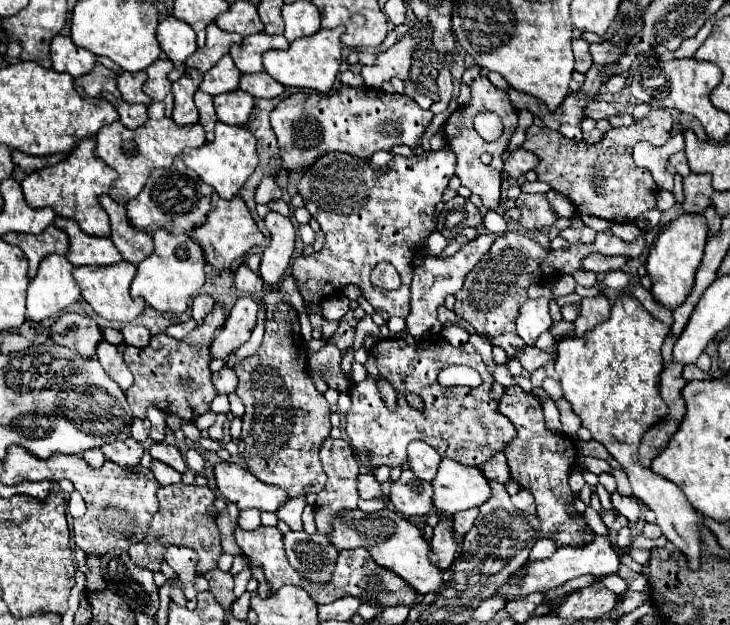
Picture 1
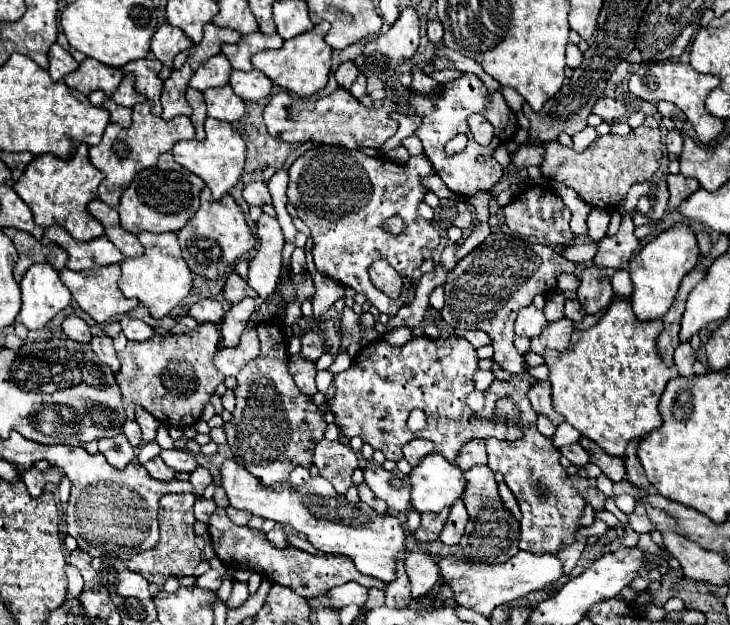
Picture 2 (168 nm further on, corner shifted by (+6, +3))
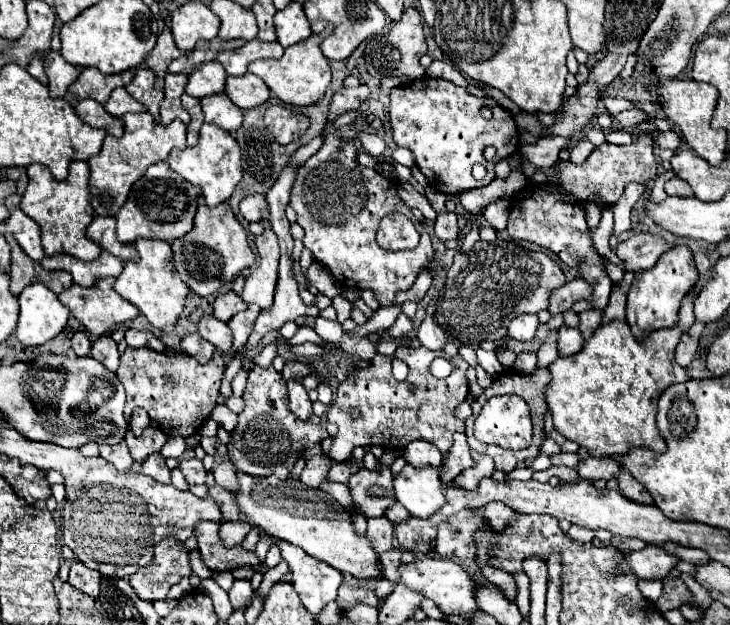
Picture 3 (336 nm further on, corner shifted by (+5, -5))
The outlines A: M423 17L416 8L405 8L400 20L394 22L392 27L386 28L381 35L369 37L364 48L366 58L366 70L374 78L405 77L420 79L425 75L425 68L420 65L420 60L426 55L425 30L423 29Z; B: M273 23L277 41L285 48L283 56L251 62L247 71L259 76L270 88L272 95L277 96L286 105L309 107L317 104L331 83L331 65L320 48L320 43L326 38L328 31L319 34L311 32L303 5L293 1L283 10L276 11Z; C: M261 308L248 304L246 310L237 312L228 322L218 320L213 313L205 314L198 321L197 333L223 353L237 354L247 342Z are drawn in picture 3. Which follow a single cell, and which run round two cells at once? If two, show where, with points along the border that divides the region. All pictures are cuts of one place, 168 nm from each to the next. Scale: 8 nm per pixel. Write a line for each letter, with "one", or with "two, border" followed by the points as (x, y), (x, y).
A: one
B: two, border (313, 33), (299, 41), (285, 49)
C: two, border (227, 323), (232, 337), (231, 351)

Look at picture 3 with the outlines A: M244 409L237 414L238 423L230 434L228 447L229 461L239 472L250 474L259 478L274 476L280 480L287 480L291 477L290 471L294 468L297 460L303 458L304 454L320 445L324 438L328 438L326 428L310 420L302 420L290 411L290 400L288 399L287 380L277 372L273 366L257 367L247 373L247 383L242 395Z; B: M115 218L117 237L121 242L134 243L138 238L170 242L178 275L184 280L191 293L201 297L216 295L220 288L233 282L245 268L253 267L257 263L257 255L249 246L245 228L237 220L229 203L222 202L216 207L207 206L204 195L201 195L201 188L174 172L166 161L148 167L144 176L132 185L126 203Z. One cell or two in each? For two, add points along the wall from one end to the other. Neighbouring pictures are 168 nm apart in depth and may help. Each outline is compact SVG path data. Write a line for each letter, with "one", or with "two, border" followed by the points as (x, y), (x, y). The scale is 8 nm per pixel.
A: one
B: two, border (200, 194), (196, 199), (196, 210), (191, 228), (184, 235), (170, 242)

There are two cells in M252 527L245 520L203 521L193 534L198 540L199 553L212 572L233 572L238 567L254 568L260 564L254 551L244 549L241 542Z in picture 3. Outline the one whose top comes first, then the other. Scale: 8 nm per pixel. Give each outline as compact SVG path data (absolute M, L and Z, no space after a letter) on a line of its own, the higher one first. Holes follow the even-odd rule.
M224 520L220 526L220 538L227 548L241 545L241 542L252 530L252 527L245 520Z
M203 521L194 528L193 534L198 540L197 550L199 550L204 560L203 563L206 564L212 572L233 572L238 567L254 568L258 566L260 560L254 551L244 549L243 545L231 548L225 546L225 543L223 543L220 538L220 526L221 522Z

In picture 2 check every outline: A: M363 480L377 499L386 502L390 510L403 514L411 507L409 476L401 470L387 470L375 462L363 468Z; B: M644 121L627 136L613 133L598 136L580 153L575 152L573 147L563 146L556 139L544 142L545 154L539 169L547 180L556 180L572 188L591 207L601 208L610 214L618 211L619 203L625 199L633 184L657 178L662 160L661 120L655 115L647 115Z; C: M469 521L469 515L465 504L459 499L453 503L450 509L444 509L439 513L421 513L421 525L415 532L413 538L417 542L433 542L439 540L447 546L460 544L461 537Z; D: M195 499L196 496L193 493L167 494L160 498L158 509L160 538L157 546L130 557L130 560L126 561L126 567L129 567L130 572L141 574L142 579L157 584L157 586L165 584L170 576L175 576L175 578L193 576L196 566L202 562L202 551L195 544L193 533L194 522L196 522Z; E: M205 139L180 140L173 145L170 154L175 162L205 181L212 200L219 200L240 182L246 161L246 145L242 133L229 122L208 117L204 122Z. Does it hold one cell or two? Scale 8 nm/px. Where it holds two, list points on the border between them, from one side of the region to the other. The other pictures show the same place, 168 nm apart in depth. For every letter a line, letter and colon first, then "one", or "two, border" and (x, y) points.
A: one
B: one
C: two, border (450, 509), (444, 523), (438, 537)
D: one
E: one

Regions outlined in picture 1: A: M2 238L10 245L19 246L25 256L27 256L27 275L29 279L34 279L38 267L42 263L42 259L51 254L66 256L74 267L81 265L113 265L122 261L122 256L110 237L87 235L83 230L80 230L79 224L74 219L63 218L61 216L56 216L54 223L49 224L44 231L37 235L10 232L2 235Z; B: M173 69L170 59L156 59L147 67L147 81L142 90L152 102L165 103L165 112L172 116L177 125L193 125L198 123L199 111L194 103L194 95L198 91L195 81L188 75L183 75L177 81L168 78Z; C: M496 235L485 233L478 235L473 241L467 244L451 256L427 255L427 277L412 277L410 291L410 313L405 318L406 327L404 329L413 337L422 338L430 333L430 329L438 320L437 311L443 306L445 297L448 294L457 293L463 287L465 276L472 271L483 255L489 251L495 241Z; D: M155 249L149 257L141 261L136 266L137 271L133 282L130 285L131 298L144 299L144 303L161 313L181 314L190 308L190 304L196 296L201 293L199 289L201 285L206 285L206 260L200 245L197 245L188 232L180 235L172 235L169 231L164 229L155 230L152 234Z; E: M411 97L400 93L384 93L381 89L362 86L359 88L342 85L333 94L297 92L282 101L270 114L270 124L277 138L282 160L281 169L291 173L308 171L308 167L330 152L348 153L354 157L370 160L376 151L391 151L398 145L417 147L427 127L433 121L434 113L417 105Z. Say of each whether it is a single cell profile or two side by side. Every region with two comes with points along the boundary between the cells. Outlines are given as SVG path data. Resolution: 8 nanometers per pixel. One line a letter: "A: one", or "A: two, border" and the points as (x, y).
A: two, border (53, 224), (61, 229), (68, 238), (66, 255)
B: two, border (172, 82), (173, 99), (172, 115)
C: one
D: one
E: one

